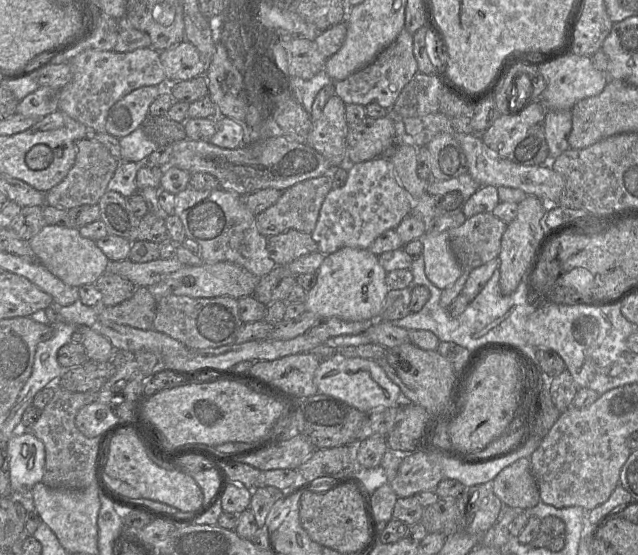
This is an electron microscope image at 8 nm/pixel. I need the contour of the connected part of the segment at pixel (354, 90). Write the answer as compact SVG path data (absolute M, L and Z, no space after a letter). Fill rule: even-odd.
M403 28L397 38L371 64L343 80L333 82L335 95L345 104L366 106L376 103L385 109L391 109L402 89L417 72L417 61L413 53L413 35Z

